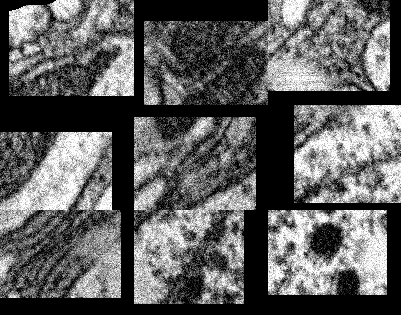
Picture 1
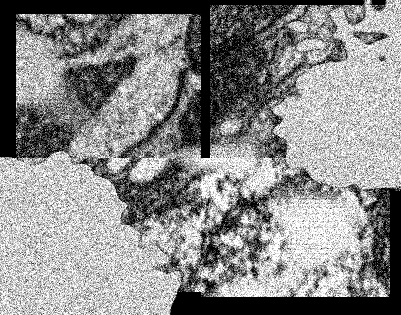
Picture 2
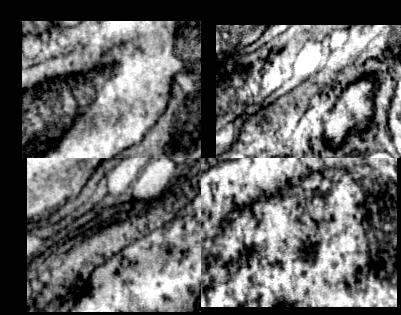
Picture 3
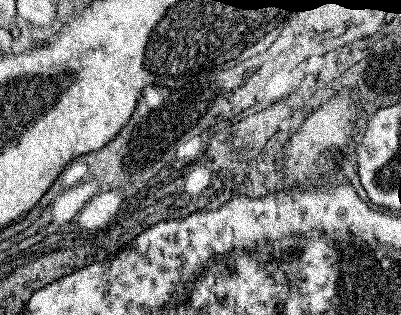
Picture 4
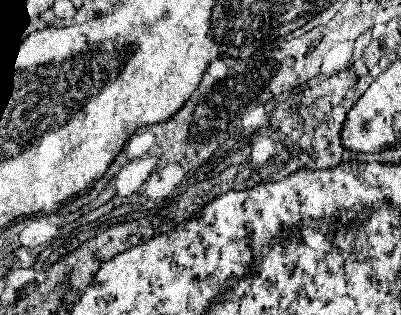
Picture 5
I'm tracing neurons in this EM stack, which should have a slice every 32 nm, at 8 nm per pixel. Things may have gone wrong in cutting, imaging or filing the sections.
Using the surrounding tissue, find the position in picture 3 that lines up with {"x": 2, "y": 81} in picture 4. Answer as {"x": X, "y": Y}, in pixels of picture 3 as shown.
{"x": 36, "y": 85}

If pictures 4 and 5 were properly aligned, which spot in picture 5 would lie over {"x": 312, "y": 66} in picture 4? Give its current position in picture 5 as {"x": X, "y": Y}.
{"x": 377, "y": 33}

